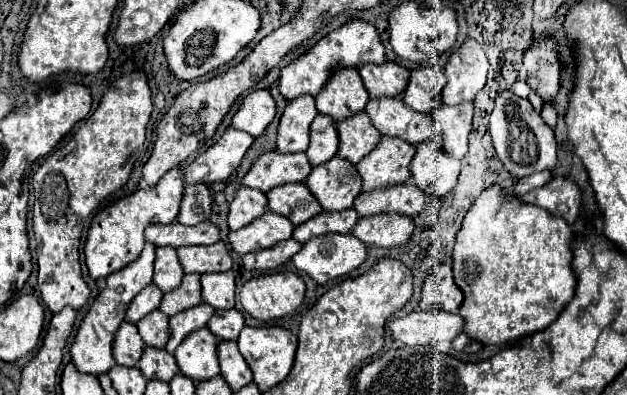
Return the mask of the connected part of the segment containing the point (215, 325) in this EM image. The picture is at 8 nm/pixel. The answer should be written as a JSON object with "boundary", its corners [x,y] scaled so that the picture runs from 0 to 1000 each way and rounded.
{"boundary":[[[362,782],[362,787],[343,787],[340,803],[333,808],[330,828],[337,833],[337,843],[349,858],[378,858],[384,833],[391,823],[391,803],[384,787],[378,782]]]}

